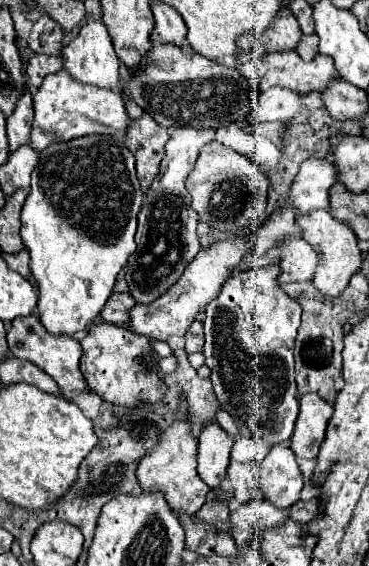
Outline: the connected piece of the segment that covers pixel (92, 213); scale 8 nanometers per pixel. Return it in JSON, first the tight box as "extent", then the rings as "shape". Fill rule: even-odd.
{"extent":[21,135,143,335],"shape":[[[85,135],[39,151],[39,165],[31,175],[31,191],[21,213],[21,239],[29,251],[31,271],[39,285],[39,317],[49,333],[73,335],[101,313],[113,293],[117,273],[131,253],[135,253],[133,237],[141,199],[143,193],[135,175],[135,159],[123,139]]]}

